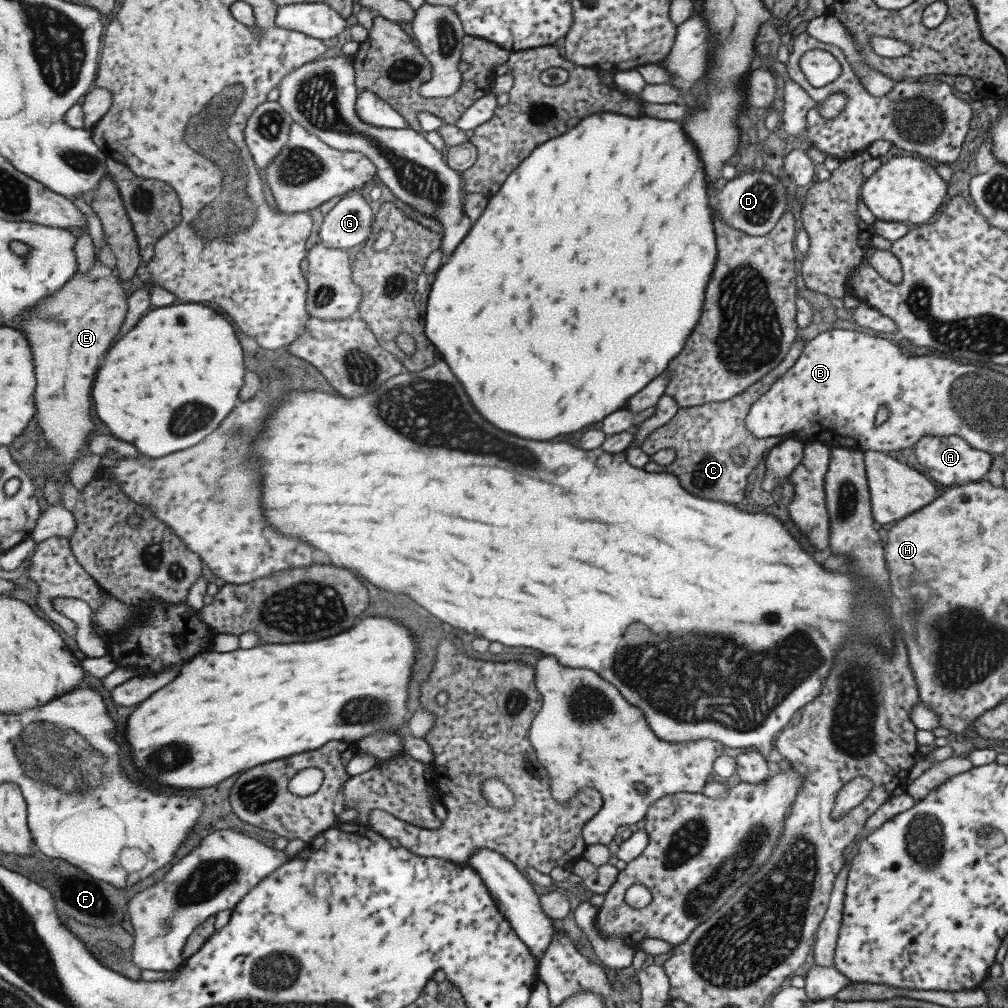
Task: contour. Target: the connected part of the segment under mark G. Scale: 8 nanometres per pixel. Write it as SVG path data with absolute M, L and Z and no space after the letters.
M350 191L326 215L319 236L327 247L349 250L373 235L373 205L365 192Z

